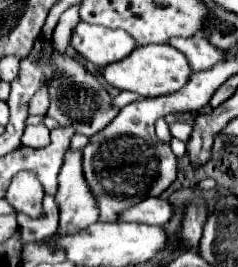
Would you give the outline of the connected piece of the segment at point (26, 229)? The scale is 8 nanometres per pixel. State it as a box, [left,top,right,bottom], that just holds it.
[16,196,60,242]

